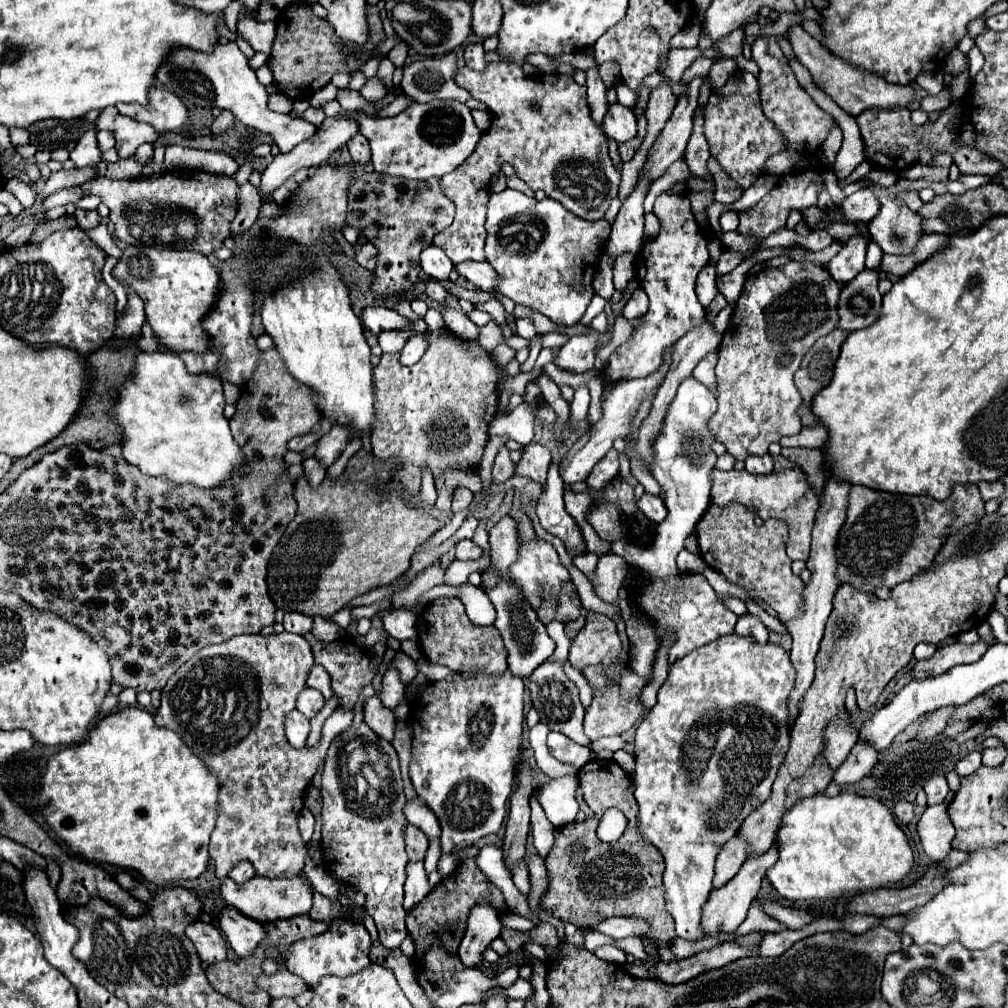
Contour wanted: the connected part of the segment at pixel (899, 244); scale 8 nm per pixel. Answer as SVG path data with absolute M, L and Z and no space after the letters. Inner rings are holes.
M866 182L864 188L872 188L880 196L880 212L868 224L872 240L888 254L910 254L922 236L918 212L888 196L888 188L876 182Z

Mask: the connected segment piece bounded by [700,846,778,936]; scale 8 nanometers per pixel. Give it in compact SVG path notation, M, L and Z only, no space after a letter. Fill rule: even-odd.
M772 846L772 848L770 848L768 852L764 852L762 856L748 858L748 860L742 864L740 872L738 872L728 884L724 884L722 888L710 892L710 898L708 898L708 902L706 902L706 906L704 906L704 910L702 910L702 924L700 924L704 936L730 936L730 934L736 932L736 928L744 922L744 918L746 918L746 914L748 914L748 908L750 908L752 900L756 898L756 894L758 894L758 890L760 890L760 882L762 882L766 870L768 870L772 864L776 864L776 860L778 860L776 846Z

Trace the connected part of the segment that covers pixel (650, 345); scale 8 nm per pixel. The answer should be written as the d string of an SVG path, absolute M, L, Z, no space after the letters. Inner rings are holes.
M664 192L654 202L654 214L662 226L660 234L654 240L648 240L636 258L636 278L650 298L650 308L638 318L638 326L634 328L632 336L610 354L602 384L642 378L656 372L662 364L664 348L706 320L706 310L698 302L694 288L698 274L710 262L710 254L706 248L706 238L702 236L690 210L690 200L672 198L668 192Z

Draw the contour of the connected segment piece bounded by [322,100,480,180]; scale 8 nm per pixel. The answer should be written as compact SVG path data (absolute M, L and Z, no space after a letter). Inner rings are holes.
M336 100L322 104L326 116L348 116L356 118L360 132L368 138L372 148L372 166L380 174L406 178L406 180L428 180L442 178L454 172L464 160L476 150L480 142L480 130L476 128L470 108L456 100L432 100L428 104L412 102L404 112L392 118L364 116L358 112L344 112Z

